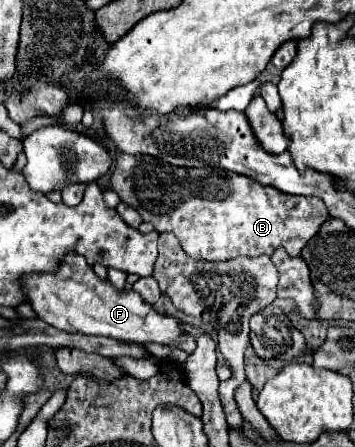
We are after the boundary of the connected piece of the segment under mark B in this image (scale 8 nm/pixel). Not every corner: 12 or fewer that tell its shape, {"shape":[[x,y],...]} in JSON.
{"shape":[[116,155],[112,189],[194,259],[298,257],[318,197]]}

